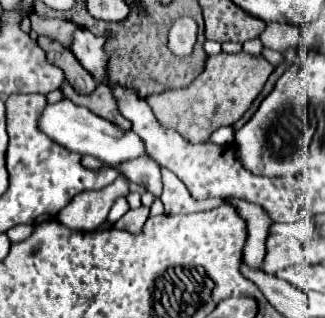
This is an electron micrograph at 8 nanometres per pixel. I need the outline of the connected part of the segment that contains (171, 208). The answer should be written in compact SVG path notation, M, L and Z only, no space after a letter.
M161 168L163 174L163 194L161 202L165 206L165 214L191 214L191 212L205 212L219 208L221 204L229 204L225 198L207 198L207 200L193 200L185 184L167 168Z

